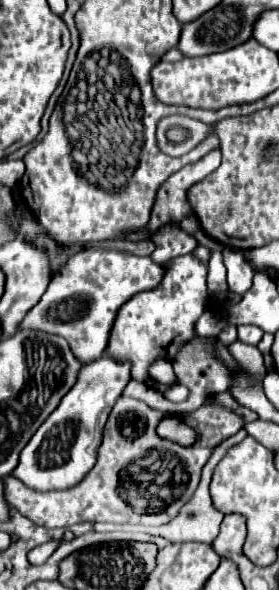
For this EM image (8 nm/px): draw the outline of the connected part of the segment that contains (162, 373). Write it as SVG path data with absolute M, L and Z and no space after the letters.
M156 358L154 364L150 364L148 372L150 372L150 376L152 376L158 384L174 384L174 382L176 382L176 374L174 374L174 370L172 370L172 362L170 362L170 360Z

